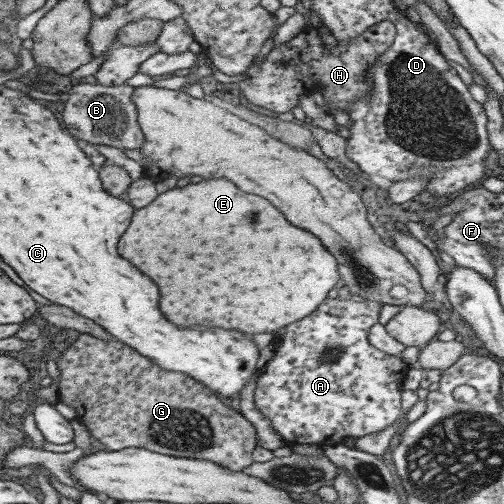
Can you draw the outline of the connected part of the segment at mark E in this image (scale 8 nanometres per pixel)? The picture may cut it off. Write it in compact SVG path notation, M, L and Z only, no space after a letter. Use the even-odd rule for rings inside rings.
M203 180L185 188L161 194L153 204L139 210L127 236L119 242L119 252L139 264L163 292L163 312L179 326L209 324L235 328L245 334L271 333L287 328L311 314L337 282L333 256L319 240L289 220L269 200L239 190L231 180Z

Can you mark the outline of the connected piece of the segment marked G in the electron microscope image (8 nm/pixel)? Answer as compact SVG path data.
M86 333L80 334L56 363L61 372L58 400L75 408L78 419L89 428L91 437L107 446L108 450L139 447L177 458L215 460L231 470L243 470L253 464L254 451L258 447L255 426L243 414L233 410L225 398L188 374L168 371L117 339L103 340Z

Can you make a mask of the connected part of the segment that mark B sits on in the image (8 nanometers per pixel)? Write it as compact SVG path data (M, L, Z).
M78 83L74 84L65 96L63 121L71 134L81 143L105 144L121 151L138 150L141 152L146 136L139 124L137 104L133 99L135 89L126 84L107 85Z

